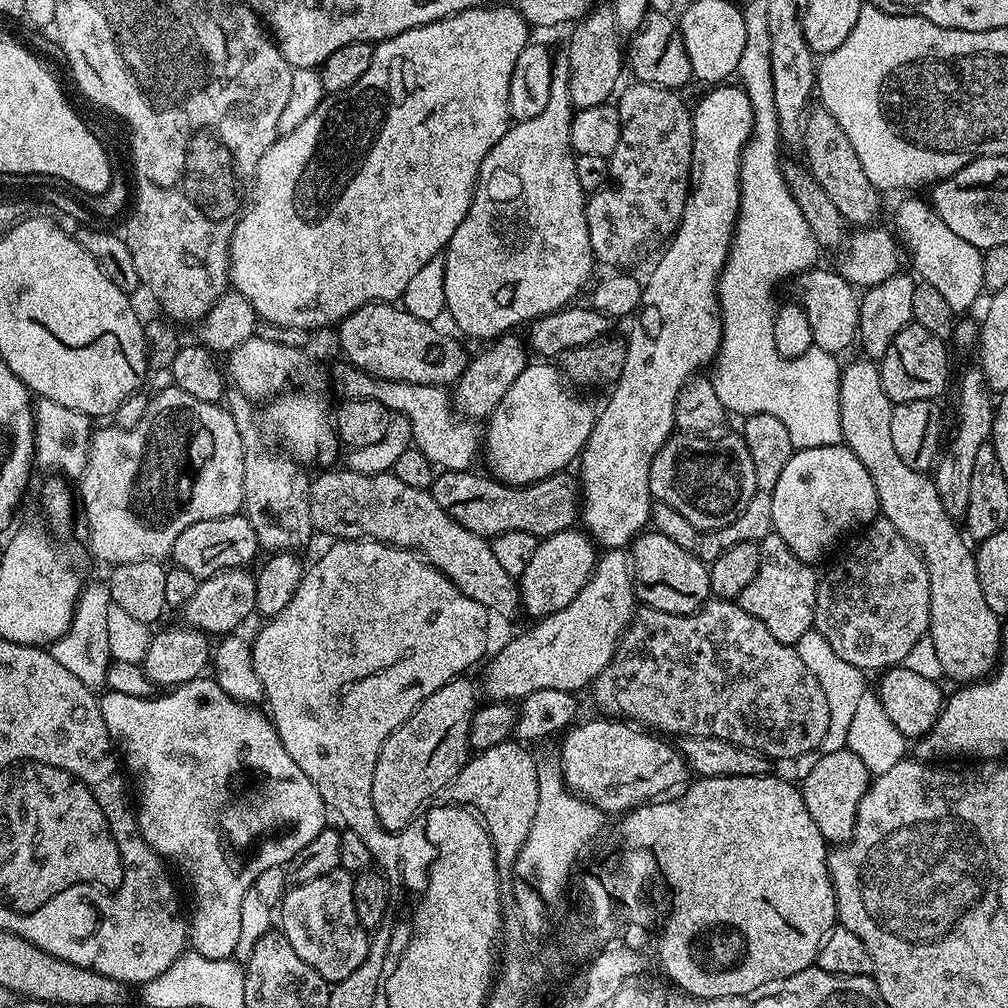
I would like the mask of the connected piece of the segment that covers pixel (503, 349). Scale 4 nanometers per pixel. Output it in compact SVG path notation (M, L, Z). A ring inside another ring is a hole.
M505 334L489 343L480 353L469 359L466 370L451 389L452 406L459 415L473 421L480 422L491 416L493 410L506 398L506 390L514 386L518 374L530 363L530 352L525 341L516 334Z

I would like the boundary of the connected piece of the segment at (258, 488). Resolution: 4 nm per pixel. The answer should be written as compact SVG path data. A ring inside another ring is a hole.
M235 390L226 396L228 413L234 418L234 426L238 426L238 434L244 447L244 473L242 474L242 490L244 491L244 507L242 515L254 526L257 545L269 553L299 553L314 537L312 519L310 518L310 502L308 486L310 476L297 461L279 447L271 448L260 433L260 424L256 421L257 405L246 398L246 394Z

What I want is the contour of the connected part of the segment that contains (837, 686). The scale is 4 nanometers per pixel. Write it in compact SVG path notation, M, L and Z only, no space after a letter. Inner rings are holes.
M815 628L807 631L794 647L799 658L814 674L819 685L822 686L823 693L826 694L827 706L830 709L830 726L827 727L827 734L820 743L819 751L823 754L834 754L847 747L848 728L855 715L857 703L862 694L868 690L868 684L864 680L865 671L839 658L838 654L831 649L830 644L826 642L826 638L823 638Z

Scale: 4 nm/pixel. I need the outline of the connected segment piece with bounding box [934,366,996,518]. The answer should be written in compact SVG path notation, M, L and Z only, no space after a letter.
M972 366L961 378L960 389L956 392L956 412L956 429L953 432L951 429L946 447L934 465L934 479L938 498L942 498L942 506L946 506L946 514L953 518L962 518L966 514L966 506L970 506L970 481L974 479L974 458L978 458L978 450L982 450L982 446L989 443L992 423L996 417L993 393L989 392L984 382L984 373L979 367Z

